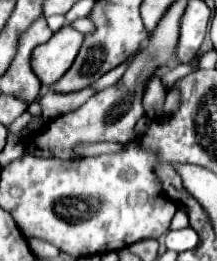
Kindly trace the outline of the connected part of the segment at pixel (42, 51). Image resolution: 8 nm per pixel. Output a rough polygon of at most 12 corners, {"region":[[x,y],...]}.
{"region":[[65,25],[33,49],[31,69],[51,87],[75,61],[83,33]]}

